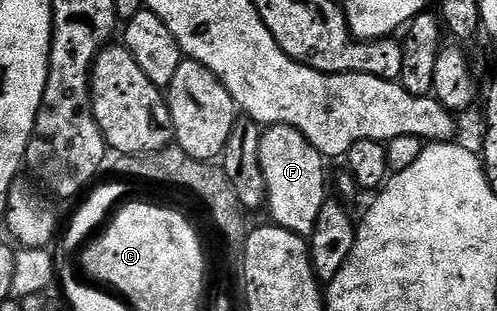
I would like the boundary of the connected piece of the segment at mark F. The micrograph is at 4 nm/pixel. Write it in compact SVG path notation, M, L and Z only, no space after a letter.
M267 127L260 137L260 169L267 186L266 210L271 210L270 222L292 231L294 235L310 237L317 217L328 198L327 179L323 176L325 160L307 138L292 127Z

